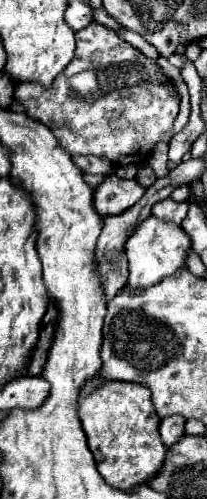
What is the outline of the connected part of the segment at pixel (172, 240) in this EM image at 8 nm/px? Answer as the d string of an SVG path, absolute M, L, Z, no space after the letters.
M153 215L143 219L131 233L125 245L127 263L129 263L129 275L127 275L127 287L129 289L147 289L151 285L157 285L161 279L173 275L179 267L185 267L185 253L191 247L191 239L187 233L171 223L165 223Z

